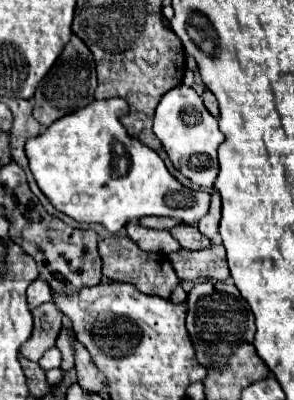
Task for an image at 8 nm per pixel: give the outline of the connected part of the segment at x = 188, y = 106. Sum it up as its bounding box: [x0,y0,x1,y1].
[153,86,225,188]

